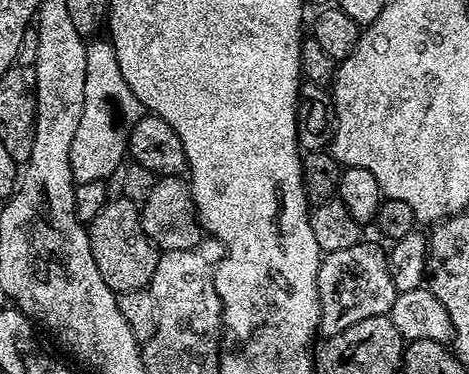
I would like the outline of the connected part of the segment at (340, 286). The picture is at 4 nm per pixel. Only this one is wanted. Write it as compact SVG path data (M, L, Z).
M361 239L353 247L344 247L342 251L322 254L317 271L317 291L319 292L318 336L323 339L345 331L345 327L353 327L353 323L361 323L361 319L388 316L397 296L389 275L385 249L367 239Z

